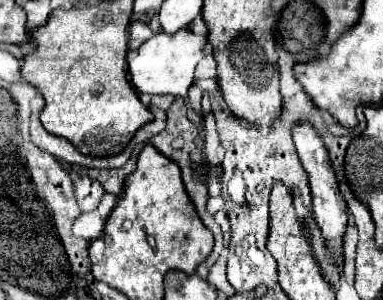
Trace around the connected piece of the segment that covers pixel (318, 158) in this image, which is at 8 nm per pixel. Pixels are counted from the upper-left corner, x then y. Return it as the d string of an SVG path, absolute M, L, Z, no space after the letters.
M307 120L305 122L295 122L291 126L291 134L293 134L293 142L297 146L301 164L305 168L305 172L309 174L315 222L319 224L321 234L327 238L329 252L333 254L333 260L337 262L341 258L341 252L343 252L343 232L345 232L345 226L347 226L347 204L343 204L343 198L339 196L339 186L337 186L337 180L335 180L335 170L331 166L329 152L325 148L319 132Z

